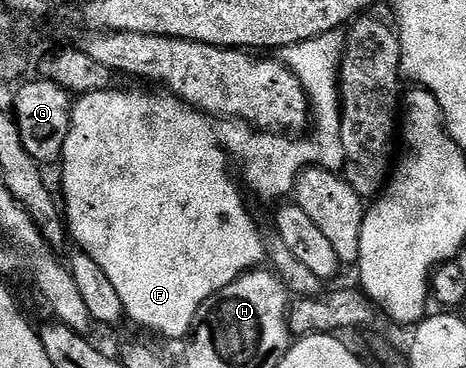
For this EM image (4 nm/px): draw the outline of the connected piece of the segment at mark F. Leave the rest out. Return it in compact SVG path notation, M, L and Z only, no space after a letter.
M337 30L327 32L321 36L310 38L301 44L286 46L279 49L279 59L288 67L292 73L300 79L300 82L306 94L310 105L311 115L314 117L314 128L316 124L316 133L313 134L312 140L300 140L304 138L293 138L288 134L279 132L261 132L244 123L243 120L225 120L223 118L213 118L205 116L203 112L196 111L189 104L171 94L160 94L164 96L151 96L148 92L119 92L116 86L102 90L101 92L83 93L73 103L72 106L72 129L66 138L64 155L62 157L62 169L64 168L64 200L62 196L62 211L66 217L66 227L70 233L71 239L76 239L75 247L81 252L85 252L98 266L102 266L102 274L114 286L114 294L118 294L120 307L123 315L128 316L136 324L141 324L144 328L149 328L152 332L157 332L160 336L165 336L168 340L183 341L188 332L192 329L194 314L218 290L230 286L245 272L251 272L259 269L265 263L264 255L264 238L261 229L256 229L256 224L252 221L252 216L248 213L248 208L244 205L244 200L240 197L240 192L236 189L236 184L232 181L232 176L228 173L228 156L233 156L240 163L240 168L244 171L244 180L261 196L264 200L276 200L280 202L285 199L284 196L293 191L296 187L296 179L306 168L315 168L317 166L325 168L327 172L339 173L344 167L344 152L342 138L340 137L340 67L341 60L344 57L345 33Z

